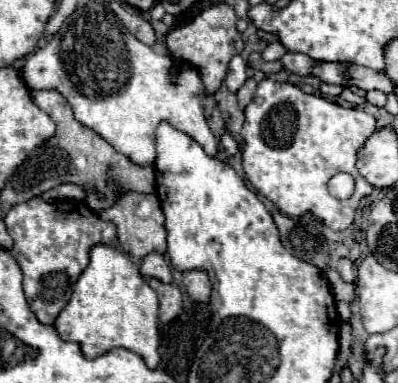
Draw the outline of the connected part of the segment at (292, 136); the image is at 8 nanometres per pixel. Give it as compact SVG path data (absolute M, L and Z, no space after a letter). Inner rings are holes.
M263 79L257 85L253 101L245 107L245 125L241 131L241 137L243 137L241 157L243 157L245 175L251 181L251 185L257 189L257 193L267 197L271 203L275 203L281 209L281 213L285 213L289 217L301 217L305 213L311 213L329 229L343 231L353 223L353 217L355 217L361 197L369 195L373 191L373 187L357 173L355 161L357 161L357 149L375 131L375 127L377 127L377 123L375 123L373 115L369 115L361 109L341 107L323 97L307 95L293 83L279 83L279 81ZM339 171L345 171L345 173L353 175L353 179L355 179L355 193L347 201L339 201L339 199L331 197L327 191L327 181Z

